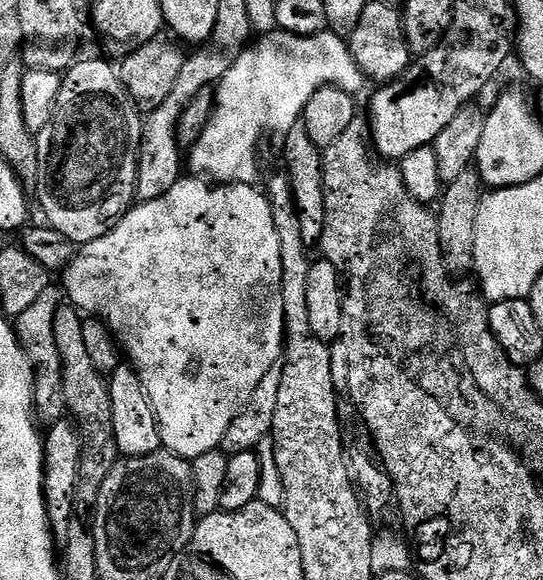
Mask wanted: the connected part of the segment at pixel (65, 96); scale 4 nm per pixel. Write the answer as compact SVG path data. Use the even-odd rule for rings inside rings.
M76 60L70 69L66 70L63 82L61 83L61 91L57 95L57 99L53 103L52 114L49 115L49 121L45 123L45 127L37 134L35 142L37 143L37 163L39 164L39 176L33 182L33 189L39 192L39 201L37 197L37 205L43 208L43 213L47 216L46 224L50 228L55 229L61 235L65 235L65 239L74 241L76 246L82 247L88 245L93 239L101 239L101 235L105 235L115 224L121 220L124 213L132 208L133 202L136 200L135 183L137 181L137 159L139 158L139 144L141 143L141 131L143 130L143 117L134 101L127 94L122 83L119 81L119 74L116 66L110 60L107 61L83 61Z

